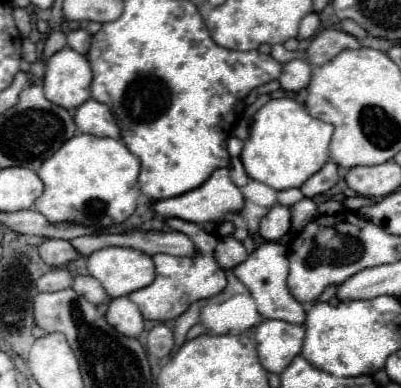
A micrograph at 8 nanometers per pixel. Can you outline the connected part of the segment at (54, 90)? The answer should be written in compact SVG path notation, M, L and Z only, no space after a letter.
M63 48L47 62L43 78L45 96L57 102L57 106L73 110L91 98L91 78L89 60L71 48Z

